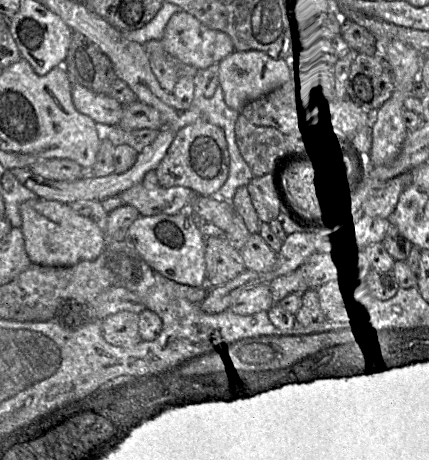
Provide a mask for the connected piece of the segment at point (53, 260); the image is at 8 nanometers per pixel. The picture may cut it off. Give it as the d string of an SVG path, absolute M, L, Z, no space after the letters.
M36 197L23 202L19 212L25 250L32 264L66 267L91 261L105 250L108 243L104 232L91 219L75 212L69 204Z

